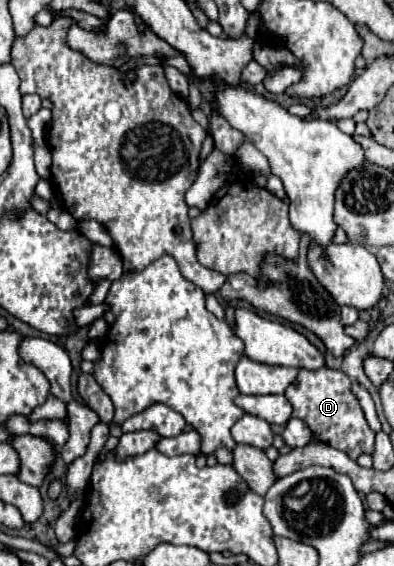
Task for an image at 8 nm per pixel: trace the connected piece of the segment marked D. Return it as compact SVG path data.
M321 368L319 372L299 370L285 396L293 406L293 418L303 420L319 442L345 452L351 460L375 452L375 432L369 428L359 400L351 392L351 378L345 372L331 368Z

